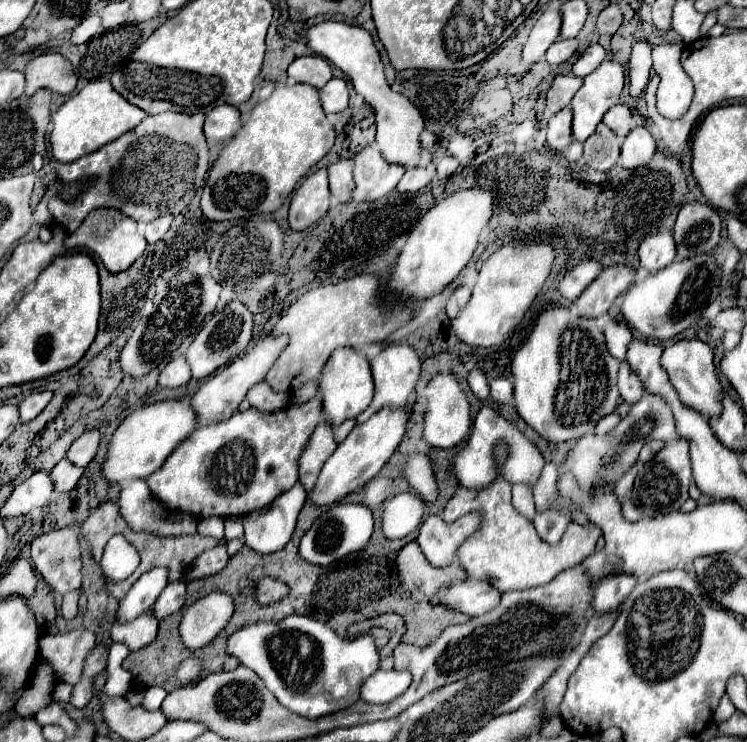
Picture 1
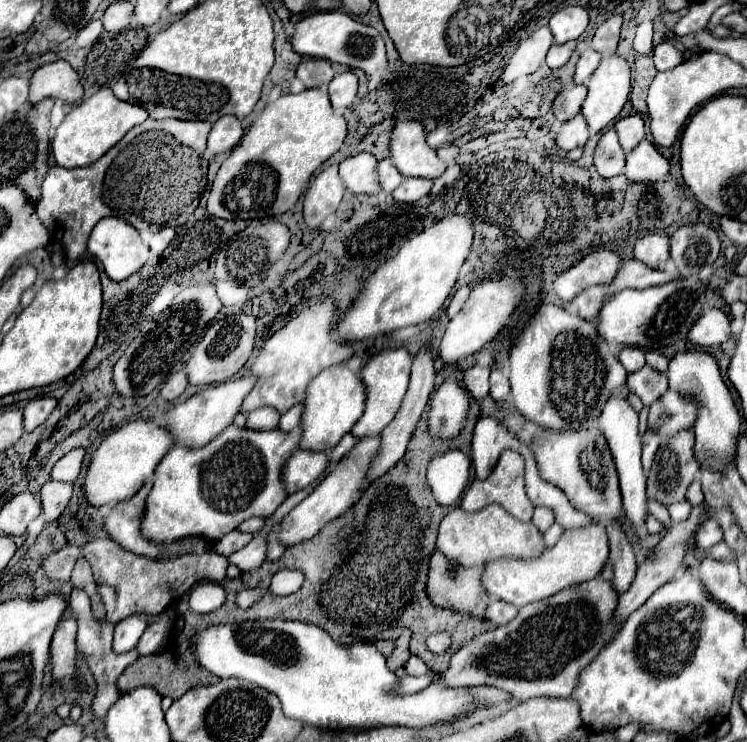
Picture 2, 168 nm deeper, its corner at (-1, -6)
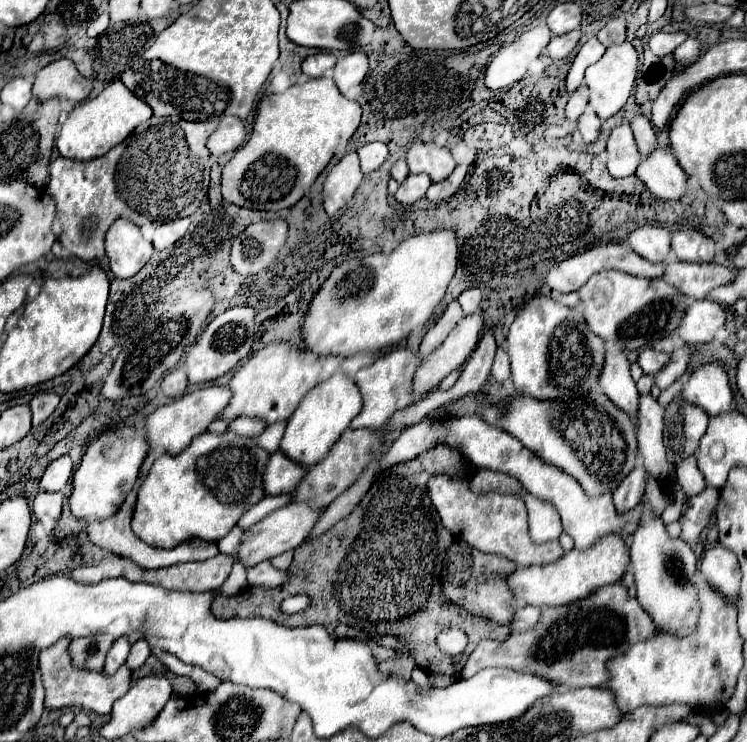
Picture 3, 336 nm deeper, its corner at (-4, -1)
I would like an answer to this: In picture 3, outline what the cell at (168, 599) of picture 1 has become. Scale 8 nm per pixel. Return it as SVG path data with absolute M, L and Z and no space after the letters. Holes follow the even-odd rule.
M137 641L137 643L131 647L125 665L127 665L131 671L135 671L135 669L139 669L139 667L145 663L145 659L149 657L149 653L151 653L151 651L149 651L149 645L147 645L145 641Z

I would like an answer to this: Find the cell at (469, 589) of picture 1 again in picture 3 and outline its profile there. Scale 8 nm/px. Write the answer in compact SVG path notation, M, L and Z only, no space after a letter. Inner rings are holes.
M527 605L515 613L515 619L509 627L513 631L527 631L527 629L531 629L531 625L535 625L535 621L539 621L539 617L541 617L541 609Z

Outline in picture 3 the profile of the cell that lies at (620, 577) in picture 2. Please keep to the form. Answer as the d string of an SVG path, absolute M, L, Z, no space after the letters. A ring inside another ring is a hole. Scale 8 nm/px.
M637 465L621 481L621 485L613 493L613 501L615 501L615 507L617 507L619 513L625 513L625 511L639 505L639 497L643 497L643 491L645 491L643 481L647 481L647 471L645 471L643 465Z

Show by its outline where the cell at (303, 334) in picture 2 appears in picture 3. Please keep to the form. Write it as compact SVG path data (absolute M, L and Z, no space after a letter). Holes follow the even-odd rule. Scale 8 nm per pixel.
M281 341L281 343L271 343L265 349L261 349L257 355L253 355L229 379L227 387L233 391L233 397L229 405L219 413L219 419L229 423L235 417L245 415L245 417L259 417L265 425L287 421L297 409L299 401L317 385L321 373L321 359L311 355L303 359L301 357L303 353L305 351L301 347Z

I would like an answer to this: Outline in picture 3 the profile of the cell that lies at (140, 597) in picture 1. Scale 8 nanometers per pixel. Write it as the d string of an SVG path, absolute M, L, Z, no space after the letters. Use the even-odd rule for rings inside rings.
M125 637L117 639L117 641L113 643L113 647L111 647L111 651L107 653L107 661L105 661L103 673L105 673L105 675L113 675L113 673L125 663L129 649L131 649L131 645L129 645L129 641L127 641Z

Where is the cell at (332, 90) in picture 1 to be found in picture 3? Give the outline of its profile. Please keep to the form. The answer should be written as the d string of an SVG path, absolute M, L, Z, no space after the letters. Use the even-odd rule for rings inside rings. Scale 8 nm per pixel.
M351 51L343 57L339 57L335 69L333 69L333 81L337 83L341 93L347 93L349 87L359 85L363 77L369 71L369 61L363 51Z

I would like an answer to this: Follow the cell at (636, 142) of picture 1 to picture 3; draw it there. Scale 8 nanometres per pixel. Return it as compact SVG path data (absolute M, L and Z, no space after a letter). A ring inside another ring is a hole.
M657 147L649 157L645 157L635 175L659 199L679 201L687 193L689 177L679 167L675 155L665 147Z

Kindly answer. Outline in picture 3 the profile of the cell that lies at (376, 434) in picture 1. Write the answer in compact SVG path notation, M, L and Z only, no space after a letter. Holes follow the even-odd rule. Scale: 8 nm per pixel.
M291 503L291 505L285 505L277 511L273 511L263 521L259 521L257 525L253 525L251 529L245 531L245 535L241 539L241 545L237 549L237 559L235 561L243 563L245 569L251 569L261 561L273 559L275 555L281 555L285 551L293 551L297 545L301 545L307 539L307 535L311 533L313 525L319 519L319 513L323 513L323 511L313 509L309 505L303 505L303 503Z

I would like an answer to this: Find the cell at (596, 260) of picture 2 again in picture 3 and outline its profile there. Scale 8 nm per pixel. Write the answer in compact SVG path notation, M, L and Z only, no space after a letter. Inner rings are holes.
M605 243L605 245L599 245L599 247L593 247L581 255L573 255L557 265L553 265L547 273L547 285L551 291L557 291L557 293L571 293L571 291L579 291L587 279L599 271L607 271L607 269L619 269L619 271L625 271L629 275L637 275L637 277L649 277L649 279L655 279L655 277L663 277L663 265L665 263L651 263L651 261L645 261L643 257L639 257L633 249L629 249L627 245L623 243Z

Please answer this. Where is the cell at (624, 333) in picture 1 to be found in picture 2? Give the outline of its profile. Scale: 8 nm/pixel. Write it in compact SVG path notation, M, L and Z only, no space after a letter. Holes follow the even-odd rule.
M622 348L618 360L622 362L622 366L628 370L628 372L634 372L634 370L640 370L644 366L644 352L640 348Z

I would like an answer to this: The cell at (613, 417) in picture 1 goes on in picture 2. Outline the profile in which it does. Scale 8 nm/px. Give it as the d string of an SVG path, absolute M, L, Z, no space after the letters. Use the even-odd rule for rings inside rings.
M612 396L606 402L606 406L598 418L598 430L604 434L608 448L612 450L614 466L616 466L616 472L620 478L624 512L626 512L628 520L640 530L644 526L644 518L646 518L646 476L644 476L642 464L640 464L642 444L640 444L640 436L638 436L638 414L632 410L632 406L628 404L626 398Z

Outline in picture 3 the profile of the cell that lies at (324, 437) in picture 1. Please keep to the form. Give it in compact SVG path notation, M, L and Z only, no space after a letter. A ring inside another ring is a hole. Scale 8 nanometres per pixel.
M281 451L269 455L267 469L263 471L263 491L265 495L291 493L295 485L305 475L305 467L287 459Z

